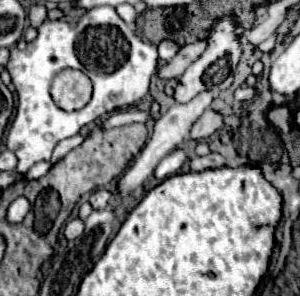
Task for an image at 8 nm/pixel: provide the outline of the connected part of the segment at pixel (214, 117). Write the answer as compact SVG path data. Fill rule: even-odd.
M207 108L203 112L203 116L195 122L195 126L191 128L191 138L193 140L205 140L209 138L213 132L217 132L223 126L223 116L219 112L215 112L213 108Z

